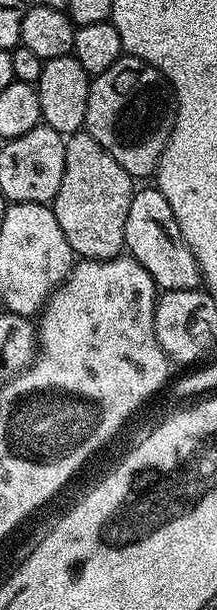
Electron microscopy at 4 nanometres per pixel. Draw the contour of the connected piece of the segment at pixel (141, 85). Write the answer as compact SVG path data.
M124 54L117 62L113 62L113 66L109 66L109 70L105 70L105 74L92 79L89 102L85 110L85 118L87 119L85 130L93 139L101 142L101 146L105 150L109 150L109 154L113 154L113 158L117 158L119 165L132 178L150 177L158 168L159 159L169 142L171 131L175 129L176 111L175 93L172 92L167 79L153 66L149 66L149 62L136 56Z

